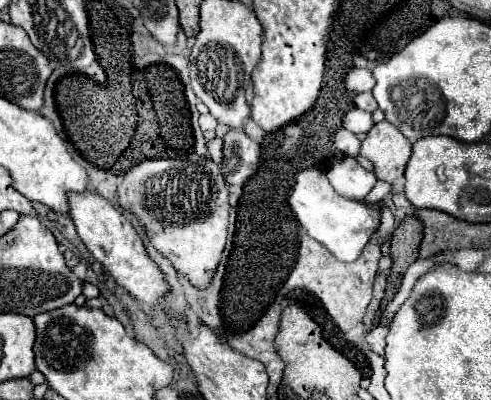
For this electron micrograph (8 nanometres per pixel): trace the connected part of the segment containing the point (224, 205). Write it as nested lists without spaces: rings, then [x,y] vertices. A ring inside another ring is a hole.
[[[191,153],[183,159],[147,159],[125,173],[117,193],[119,205],[141,221],[149,243],[161,255],[165,255],[173,263],[173,267],[191,281],[193,287],[209,287],[221,263],[229,225],[229,189],[221,167],[197,153]]]

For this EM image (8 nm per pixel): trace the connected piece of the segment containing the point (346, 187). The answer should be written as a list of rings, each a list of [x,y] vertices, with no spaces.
[[[343,157],[337,161],[329,171],[327,171],[331,185],[335,191],[343,197],[355,197],[355,199],[365,199],[367,193],[375,187],[377,177],[373,171],[367,171],[361,167],[353,157]]]

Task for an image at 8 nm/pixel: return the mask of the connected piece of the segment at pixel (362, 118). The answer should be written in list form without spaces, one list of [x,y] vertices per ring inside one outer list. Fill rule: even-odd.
[[[351,109],[345,117],[343,117],[343,127],[349,129],[355,135],[365,135],[369,133],[369,129],[373,127],[373,117],[367,111],[361,109]]]

